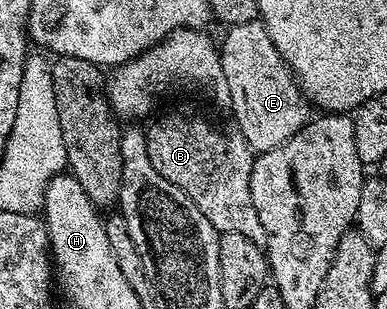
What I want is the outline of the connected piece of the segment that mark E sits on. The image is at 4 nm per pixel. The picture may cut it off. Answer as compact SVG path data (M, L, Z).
M258 19L247 21L245 24L237 24L227 27L223 43L218 44L221 57L221 69L225 73L225 85L227 86L226 98L231 99L231 111L235 114L234 126L237 128L243 140L246 141L252 152L268 151L274 147L282 147L285 141L294 139L295 134L312 118L313 111L287 63L277 53L273 41L269 41L269 33L265 25Z

